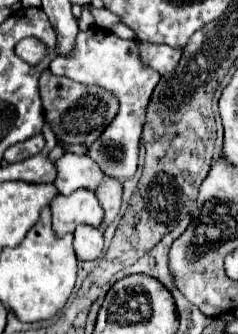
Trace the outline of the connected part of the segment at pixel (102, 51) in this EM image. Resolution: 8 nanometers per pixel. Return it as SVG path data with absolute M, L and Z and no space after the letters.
M90 27L78 33L72 53L58 55L50 63L50 71L54 75L66 75L78 83L100 85L112 91L120 99L120 111L116 119L108 125L102 137L90 145L88 155L100 165L102 173L106 175L122 181L132 177L138 165L138 145L140 145L142 125L146 119L146 105L156 83L160 81L160 73L154 73L154 69L142 61L140 41L138 39L126 41L106 29Z

